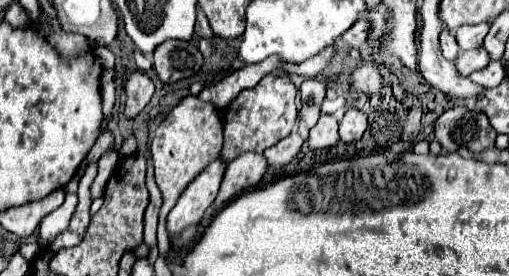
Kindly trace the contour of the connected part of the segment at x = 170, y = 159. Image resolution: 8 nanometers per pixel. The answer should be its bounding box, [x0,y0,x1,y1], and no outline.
[150,95,224,257]

